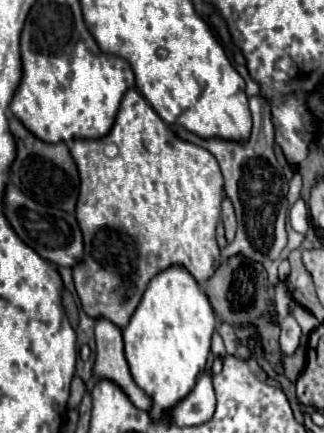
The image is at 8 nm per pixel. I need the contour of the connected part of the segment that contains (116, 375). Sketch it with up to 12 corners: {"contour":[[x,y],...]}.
{"contour":[[109,319],[95,321],[97,379],[117,381],[137,409],[153,401],[133,381],[123,353],[121,329]]}

